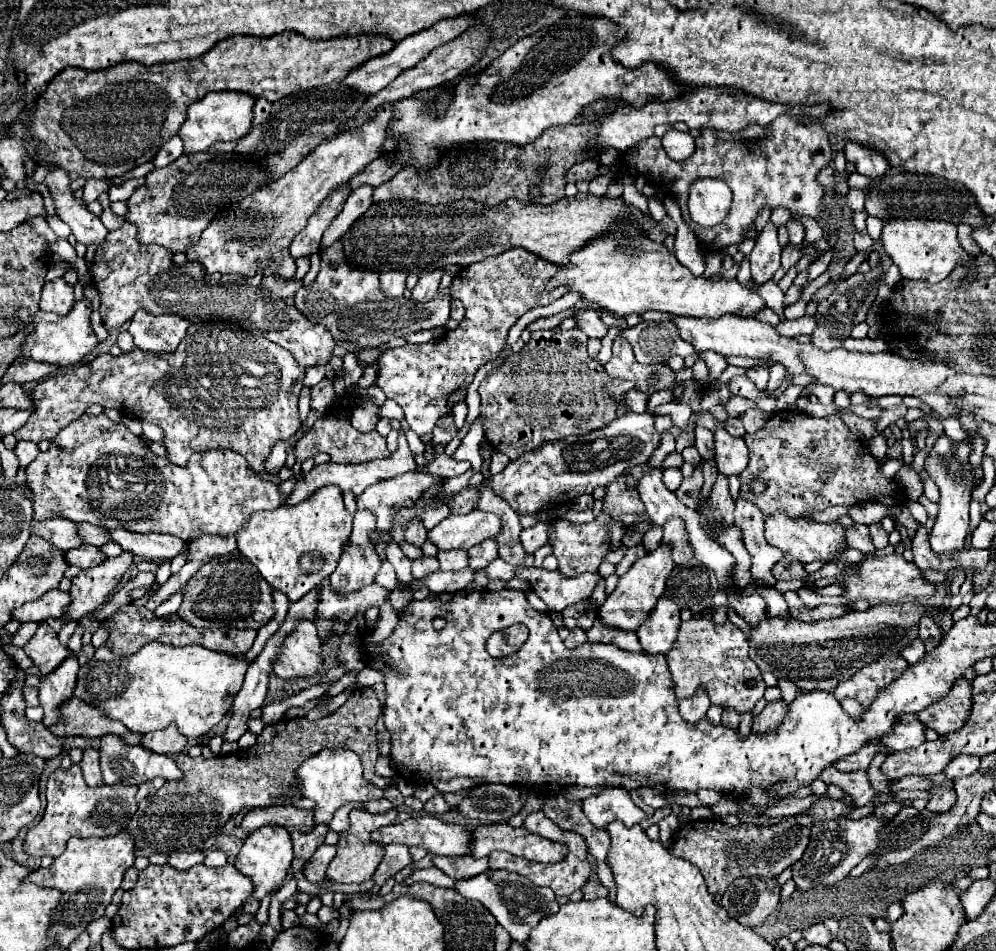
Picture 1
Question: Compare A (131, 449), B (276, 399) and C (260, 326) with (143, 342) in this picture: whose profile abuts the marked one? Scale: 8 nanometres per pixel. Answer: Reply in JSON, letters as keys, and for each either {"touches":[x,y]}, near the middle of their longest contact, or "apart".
{"A":"apart","B":{"touches":[164,352]},"C":{"touches":[161,314]}}

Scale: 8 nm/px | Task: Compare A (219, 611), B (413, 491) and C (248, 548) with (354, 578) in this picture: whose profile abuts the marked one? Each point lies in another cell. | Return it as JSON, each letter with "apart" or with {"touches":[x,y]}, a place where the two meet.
{"A":"apart","B":{"touches":[373,514]},"C":{"touches":[336,564]}}

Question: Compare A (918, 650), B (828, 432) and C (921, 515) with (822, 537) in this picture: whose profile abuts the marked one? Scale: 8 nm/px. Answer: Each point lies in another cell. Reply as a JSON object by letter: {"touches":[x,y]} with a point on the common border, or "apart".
{"A":"apart","B":{"touches":[785,514]},"C":"apart"}

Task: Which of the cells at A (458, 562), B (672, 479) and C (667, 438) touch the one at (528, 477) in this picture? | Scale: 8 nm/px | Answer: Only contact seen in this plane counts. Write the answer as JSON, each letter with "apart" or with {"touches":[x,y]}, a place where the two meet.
{"A":"apart","B":"apart","C":{"touches":[655,449]}}

